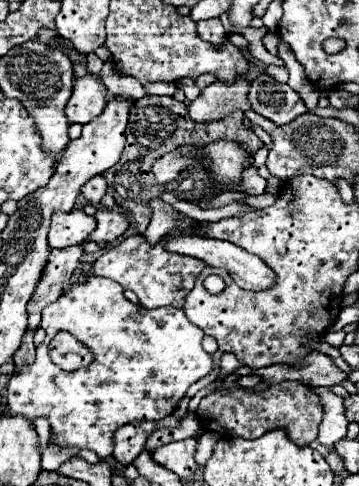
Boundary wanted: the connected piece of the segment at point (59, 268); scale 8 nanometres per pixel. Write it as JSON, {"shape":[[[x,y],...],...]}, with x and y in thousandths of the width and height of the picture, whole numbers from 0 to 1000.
{"shape":[[[228,504],[139,516],[128,558],[106,582],[95,611],[78,623],[78,648],[84,648],[78,677],[100,677],[111,669],[111,640],[145,619],[156,619],[156,611],[167,611],[173,599],[195,595],[195,570],[217,549],[228,525],[234,525]]]}

